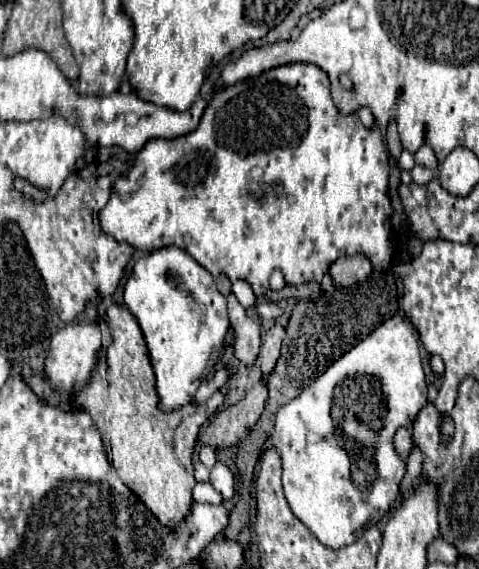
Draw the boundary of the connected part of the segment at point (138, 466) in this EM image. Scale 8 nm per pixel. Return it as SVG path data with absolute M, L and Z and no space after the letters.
M112 304L106 310L106 324L112 334L112 344L100 352L100 362L94 368L88 386L76 394L76 404L82 406L82 410L86 410L92 416L94 424L98 426L106 454L112 460L112 466L118 472L118 476L122 478L122 482L156 514L156 518L162 524L168 524L174 528L182 522L182 518L186 518L190 514L190 508L194 504L192 488L194 488L196 480L194 480L192 452L196 446L198 430L218 410L218 406L224 404L224 396L218 392L200 406L186 404L174 412L160 412L156 408L158 396L154 390L154 370L152 370L146 342L144 342L144 336L142 336L142 330L140 330L136 318L130 314L130 310L126 306Z

